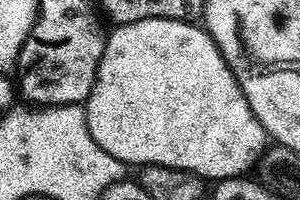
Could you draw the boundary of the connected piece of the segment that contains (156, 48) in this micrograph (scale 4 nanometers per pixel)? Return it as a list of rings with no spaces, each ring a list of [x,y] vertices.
[[[145,19],[144,21],[124,23],[113,29],[115,31],[111,30],[106,36],[106,44],[96,73],[96,81],[84,104],[88,127],[92,137],[100,145],[100,149],[112,153],[112,157],[116,157],[124,165],[155,163],[156,165],[190,171],[193,175],[202,176],[203,180],[206,181],[237,179],[245,176],[249,172],[246,170],[249,167],[251,170],[262,158],[262,153],[268,146],[268,136],[262,122],[252,113],[252,105],[248,105],[248,97],[244,97],[242,86],[239,85],[238,78],[232,73],[230,64],[226,62],[226,59],[218,51],[218,46],[210,38],[210,32],[199,26],[197,22],[184,19]]]

